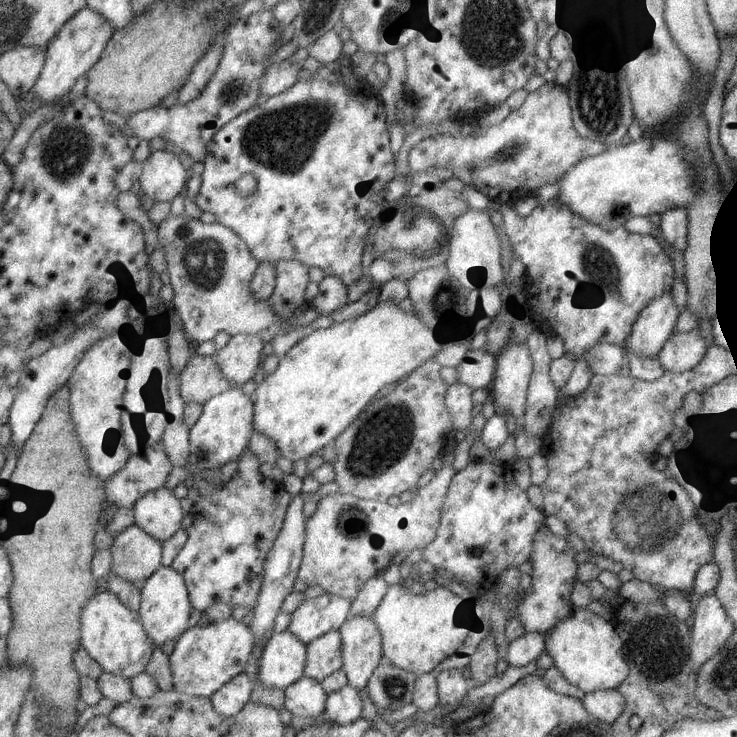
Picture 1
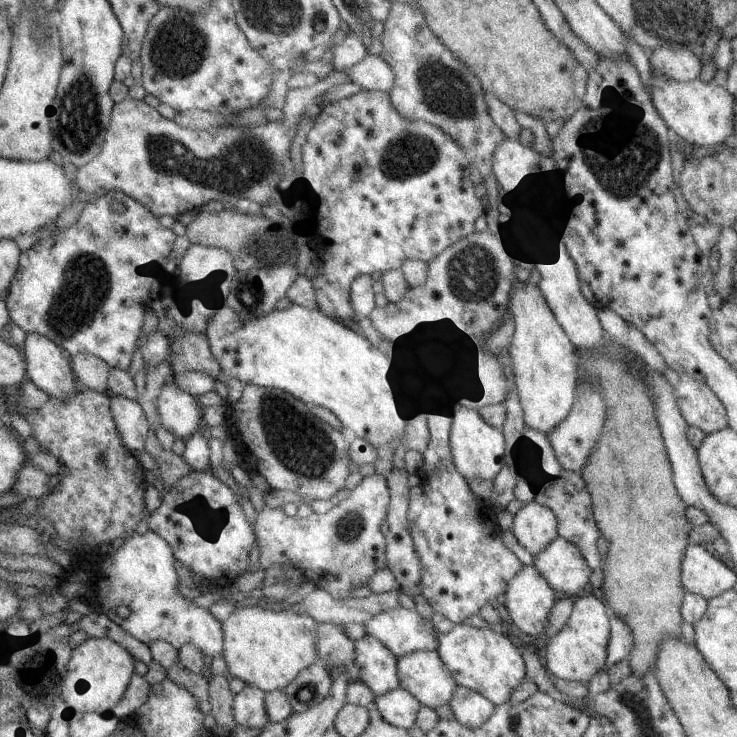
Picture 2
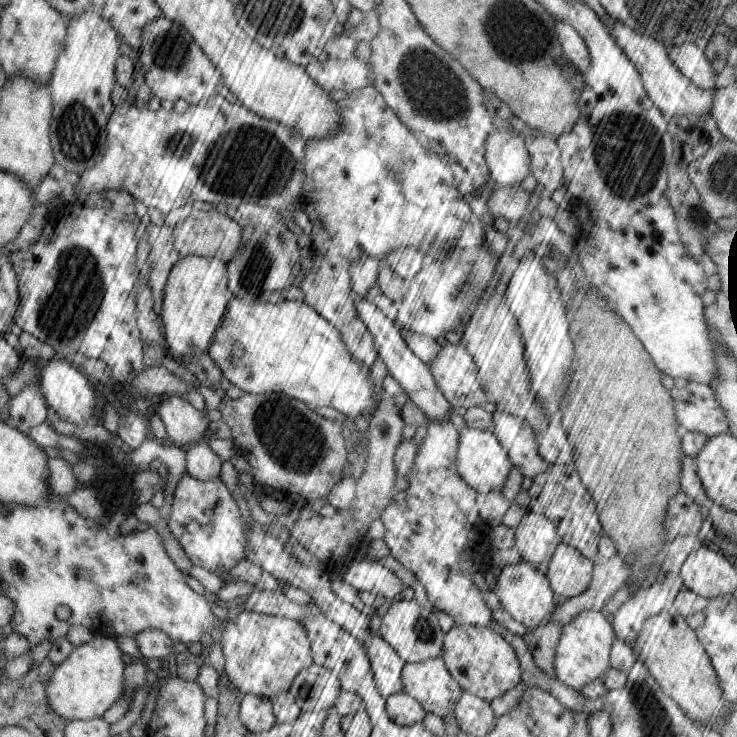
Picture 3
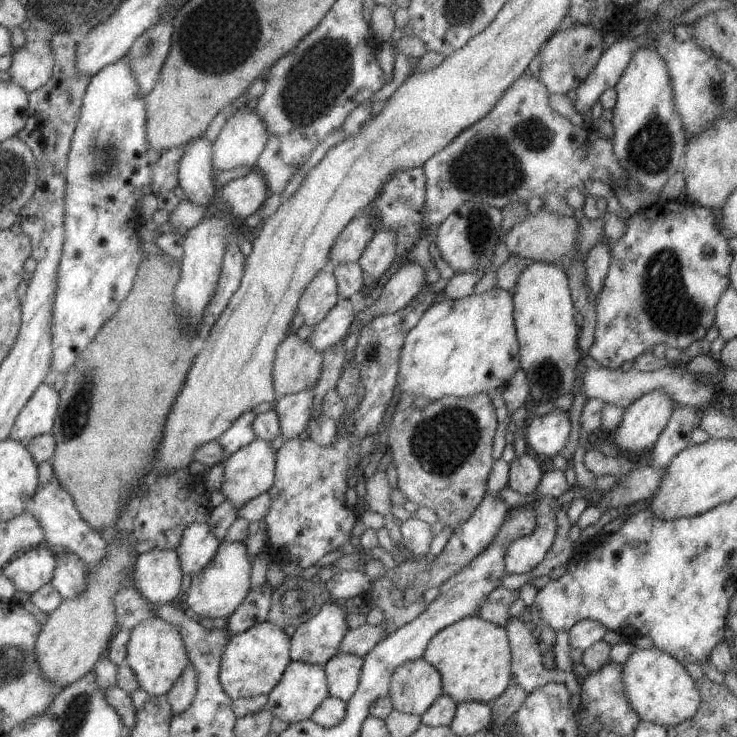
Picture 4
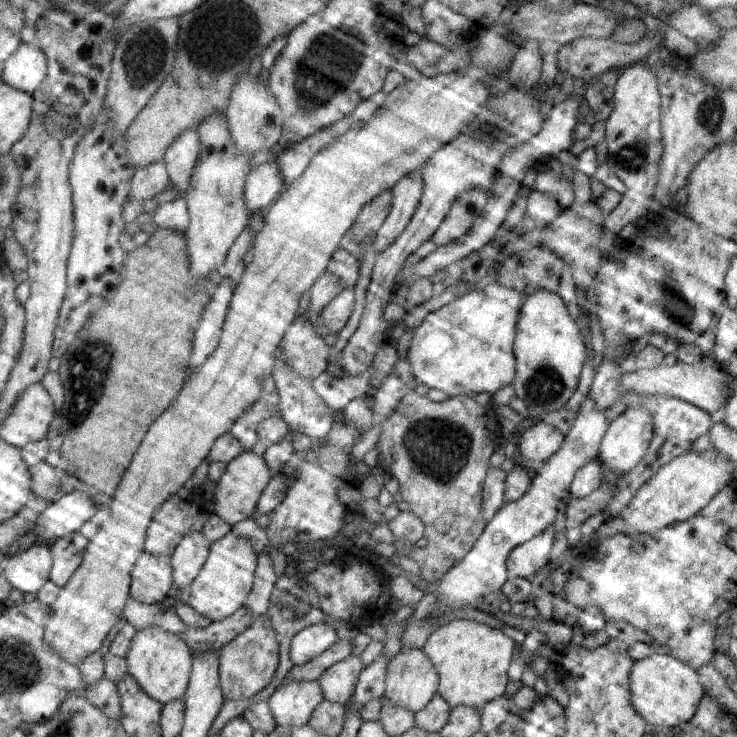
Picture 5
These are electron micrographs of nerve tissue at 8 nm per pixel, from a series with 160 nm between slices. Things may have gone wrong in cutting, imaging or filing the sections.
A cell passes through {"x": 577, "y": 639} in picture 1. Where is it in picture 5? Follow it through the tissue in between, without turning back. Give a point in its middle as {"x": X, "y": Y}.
{"x": 665, "y": 692}

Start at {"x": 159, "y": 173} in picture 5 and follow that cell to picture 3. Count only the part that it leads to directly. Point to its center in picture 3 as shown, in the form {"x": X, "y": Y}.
{"x": 546, "y": 157}

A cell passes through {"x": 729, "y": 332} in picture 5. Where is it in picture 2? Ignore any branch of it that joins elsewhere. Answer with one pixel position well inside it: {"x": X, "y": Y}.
{"x": 3, "y": 258}

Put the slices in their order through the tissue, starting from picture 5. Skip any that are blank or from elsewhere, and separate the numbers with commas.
5, 4, 3, 2, 1

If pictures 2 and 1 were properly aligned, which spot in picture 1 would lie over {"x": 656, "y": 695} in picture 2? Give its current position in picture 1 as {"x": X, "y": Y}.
{"x": 42, "y": 695}

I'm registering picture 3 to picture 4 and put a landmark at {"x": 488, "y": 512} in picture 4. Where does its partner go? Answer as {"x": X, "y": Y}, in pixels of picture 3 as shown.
{"x": 248, "y": 512}

